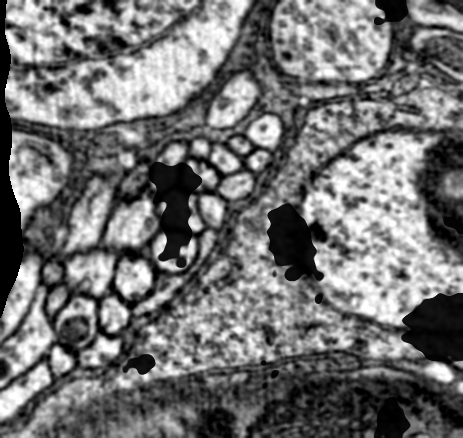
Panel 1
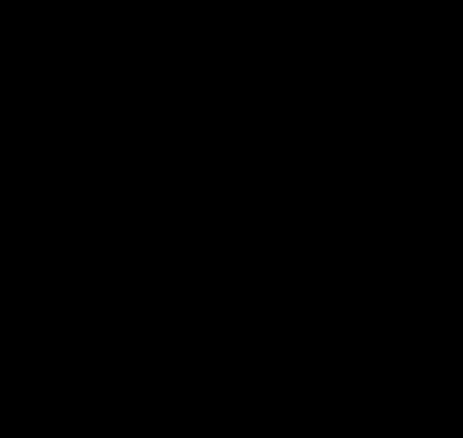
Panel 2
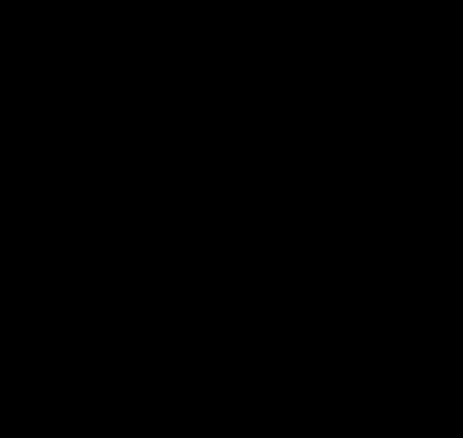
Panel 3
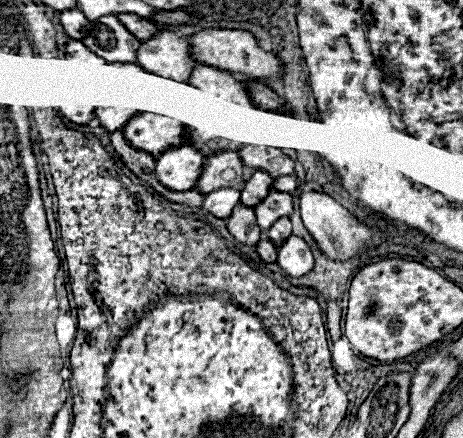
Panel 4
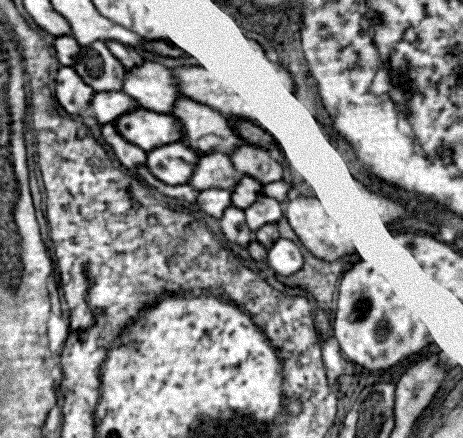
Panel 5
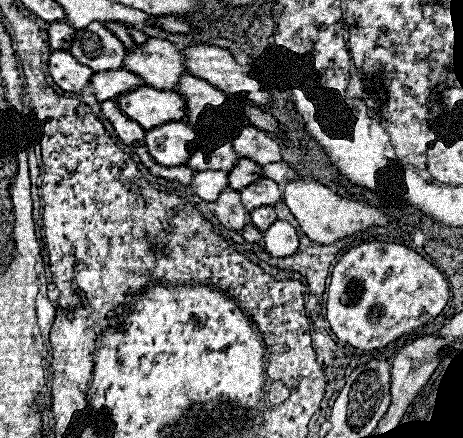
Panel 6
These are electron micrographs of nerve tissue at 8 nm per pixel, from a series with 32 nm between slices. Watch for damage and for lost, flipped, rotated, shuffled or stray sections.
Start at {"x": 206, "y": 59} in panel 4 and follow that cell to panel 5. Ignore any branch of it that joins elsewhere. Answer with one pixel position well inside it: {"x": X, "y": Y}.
{"x": 215, "y": 87}

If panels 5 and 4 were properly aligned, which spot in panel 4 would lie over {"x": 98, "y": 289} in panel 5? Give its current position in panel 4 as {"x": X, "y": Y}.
{"x": 104, "y": 289}

